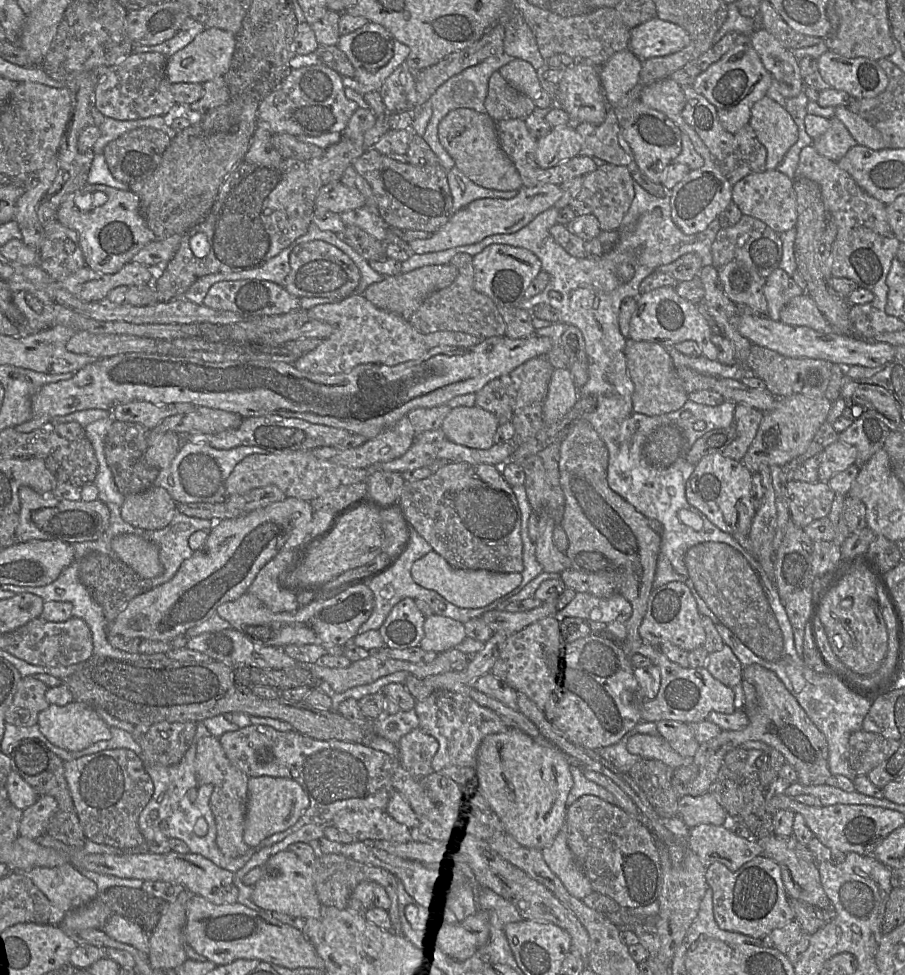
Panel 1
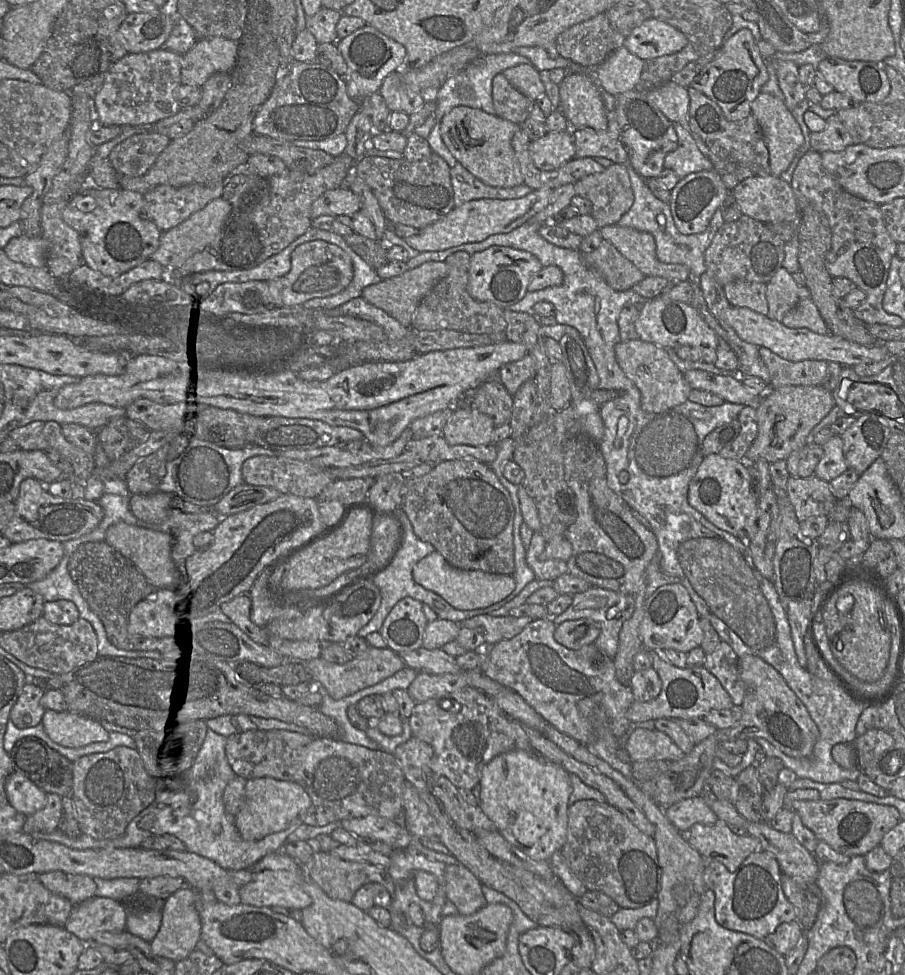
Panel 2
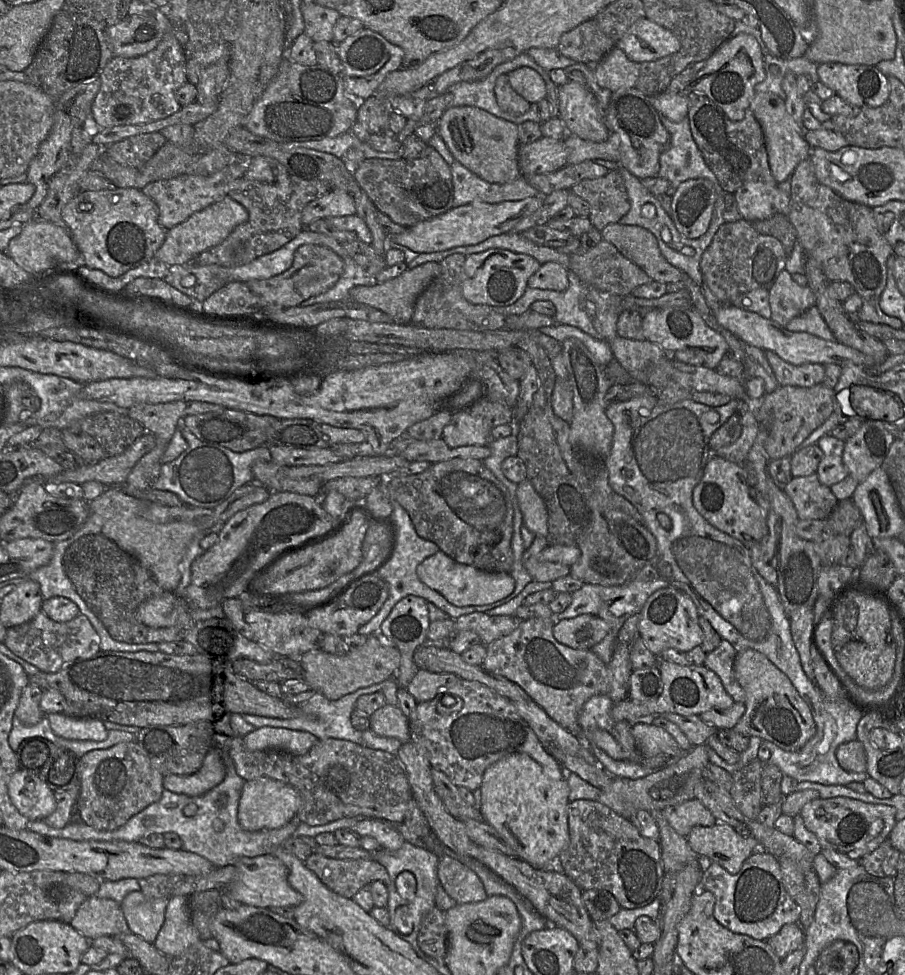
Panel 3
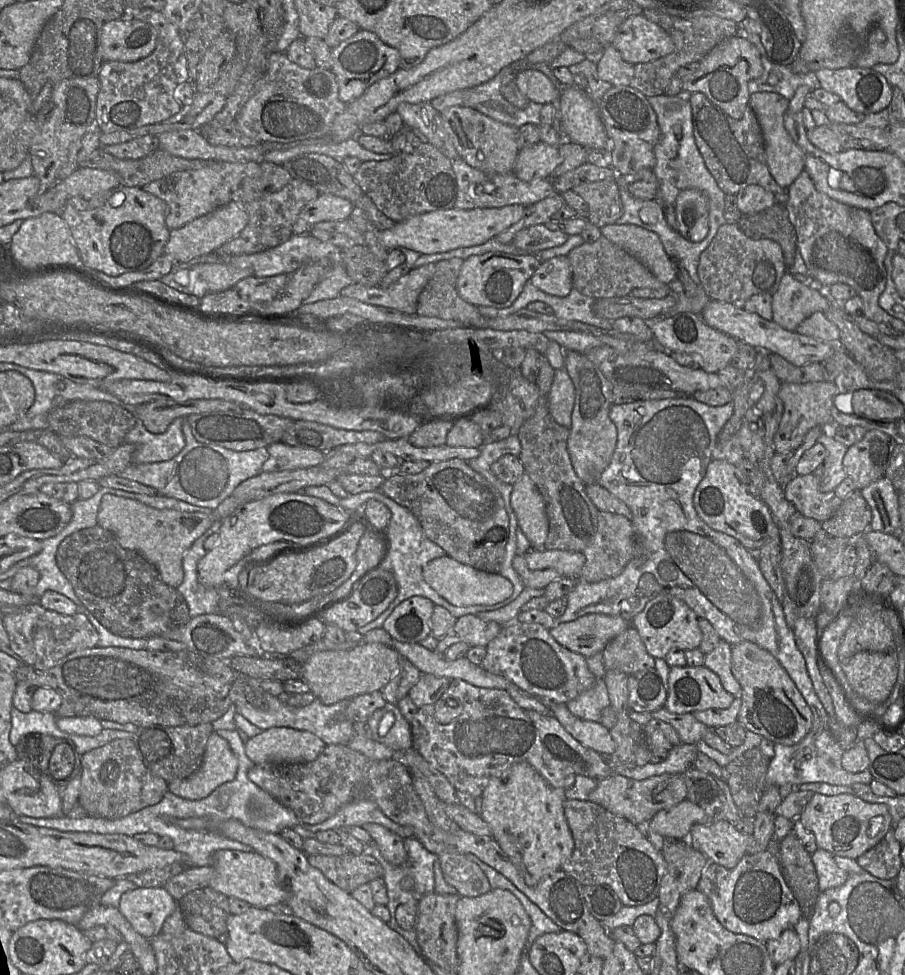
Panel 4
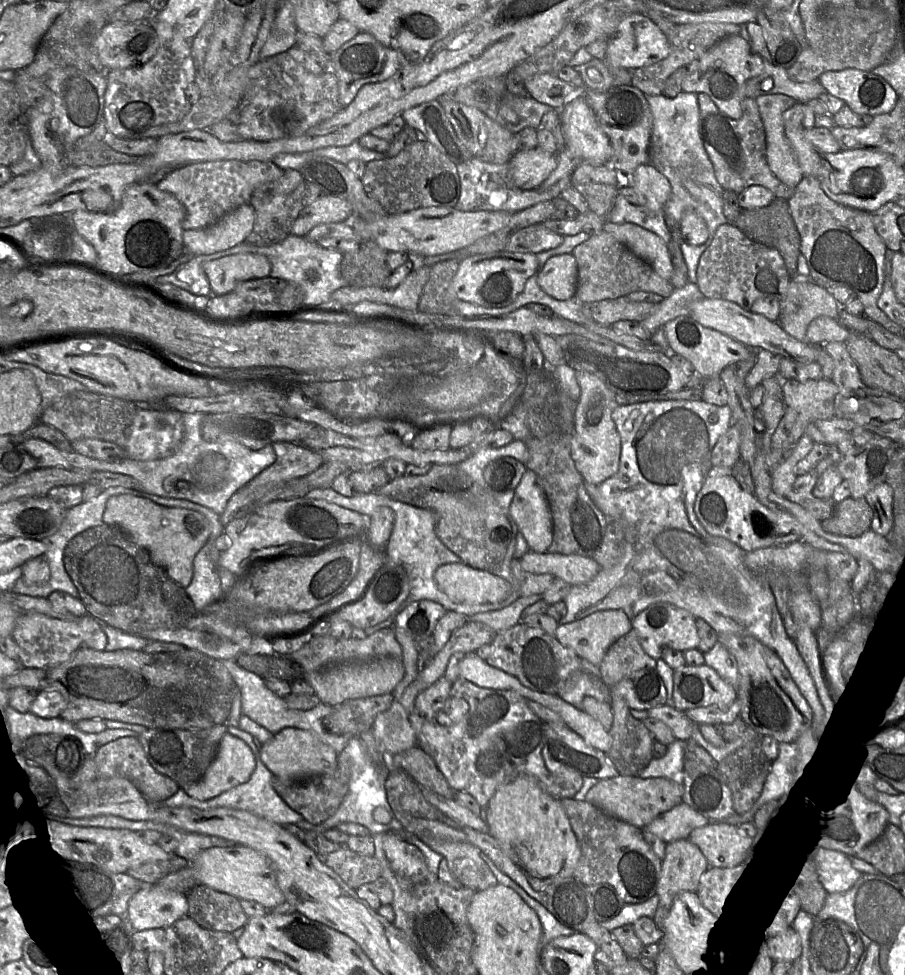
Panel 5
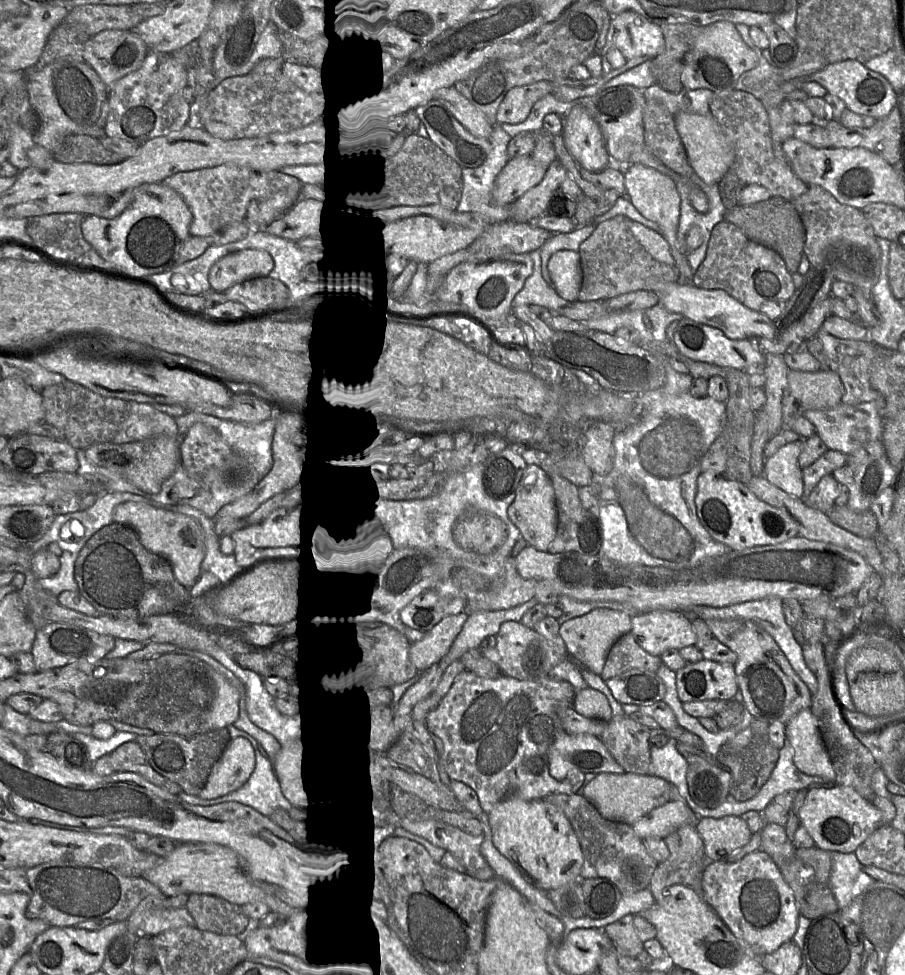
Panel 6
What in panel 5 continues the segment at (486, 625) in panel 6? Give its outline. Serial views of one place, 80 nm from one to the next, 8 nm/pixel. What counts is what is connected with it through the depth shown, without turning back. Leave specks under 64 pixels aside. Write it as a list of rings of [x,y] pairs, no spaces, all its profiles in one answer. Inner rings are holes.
[[[538,594],[519,597],[514,602],[501,609],[476,613],[469,617],[469,621],[483,623],[496,633],[499,633],[520,623],[523,610],[541,600],[541,598],[542,595]]]

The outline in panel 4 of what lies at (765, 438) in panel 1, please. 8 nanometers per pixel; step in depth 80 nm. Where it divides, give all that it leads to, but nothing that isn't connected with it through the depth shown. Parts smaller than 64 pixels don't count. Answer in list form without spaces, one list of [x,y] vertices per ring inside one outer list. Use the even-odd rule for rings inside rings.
[[[825,381],[805,384],[782,383],[778,395],[784,404],[784,412],[774,437],[774,449],[777,454],[794,452],[802,444],[807,433],[815,427],[828,426],[828,430],[830,431],[830,427],[833,425],[831,410],[834,404],[836,390],[835,383]]]

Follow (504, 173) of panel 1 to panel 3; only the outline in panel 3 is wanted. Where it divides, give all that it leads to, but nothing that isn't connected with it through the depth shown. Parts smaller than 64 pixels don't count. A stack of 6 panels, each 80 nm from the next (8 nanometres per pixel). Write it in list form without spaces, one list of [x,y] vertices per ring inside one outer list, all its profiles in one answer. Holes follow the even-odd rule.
[[[474,106],[449,107],[437,124],[437,132],[454,159],[489,183],[505,184],[522,177],[518,164],[519,125]]]

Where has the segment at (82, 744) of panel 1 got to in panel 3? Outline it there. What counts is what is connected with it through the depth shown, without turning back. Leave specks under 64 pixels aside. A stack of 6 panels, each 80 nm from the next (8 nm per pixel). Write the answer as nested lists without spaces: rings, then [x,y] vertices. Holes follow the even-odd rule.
[[[64,713],[48,714],[47,718],[53,732],[68,740],[101,742],[108,737],[103,721],[96,718],[74,718]]]

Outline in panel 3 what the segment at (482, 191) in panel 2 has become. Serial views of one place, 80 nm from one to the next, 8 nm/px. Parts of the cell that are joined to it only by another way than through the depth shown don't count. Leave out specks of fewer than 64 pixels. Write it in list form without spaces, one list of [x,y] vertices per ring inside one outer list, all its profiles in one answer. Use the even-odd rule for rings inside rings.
[[[456,160],[451,164],[450,170],[454,188],[454,208],[473,202],[495,204],[519,201],[540,194],[523,176],[505,184],[489,183]]]

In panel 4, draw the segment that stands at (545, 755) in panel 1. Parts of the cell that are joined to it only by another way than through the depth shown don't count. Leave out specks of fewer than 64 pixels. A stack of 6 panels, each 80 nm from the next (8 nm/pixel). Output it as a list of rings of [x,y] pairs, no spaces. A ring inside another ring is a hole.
[[[514,764],[499,778],[492,778],[482,793],[481,818],[490,826],[492,837],[522,874],[525,883],[536,886],[539,881],[555,871],[570,858],[574,849],[574,839],[564,814],[565,790],[549,784],[530,764]]]

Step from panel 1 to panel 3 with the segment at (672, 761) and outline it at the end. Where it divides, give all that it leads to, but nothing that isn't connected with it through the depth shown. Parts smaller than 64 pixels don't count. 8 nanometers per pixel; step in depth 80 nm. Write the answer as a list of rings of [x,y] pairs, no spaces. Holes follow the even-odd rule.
[[[635,724],[632,726],[632,735],[642,757],[652,757],[666,754],[670,757],[679,757],[682,749],[675,739],[664,729],[653,724]]]

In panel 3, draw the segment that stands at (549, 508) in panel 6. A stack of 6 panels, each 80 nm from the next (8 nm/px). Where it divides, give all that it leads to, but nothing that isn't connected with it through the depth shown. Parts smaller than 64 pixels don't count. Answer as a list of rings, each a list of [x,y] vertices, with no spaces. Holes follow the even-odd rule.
[[[527,478],[517,485],[516,496],[523,517],[523,525],[534,535],[546,537],[548,512],[544,500]]]

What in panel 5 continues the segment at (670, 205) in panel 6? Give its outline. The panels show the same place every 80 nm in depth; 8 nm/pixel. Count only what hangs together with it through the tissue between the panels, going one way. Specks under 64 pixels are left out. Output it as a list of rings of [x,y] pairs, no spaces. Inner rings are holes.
[[[651,163],[639,165],[629,177],[629,184],[643,195],[643,206],[648,211],[663,212],[663,207],[671,195],[671,185]]]

